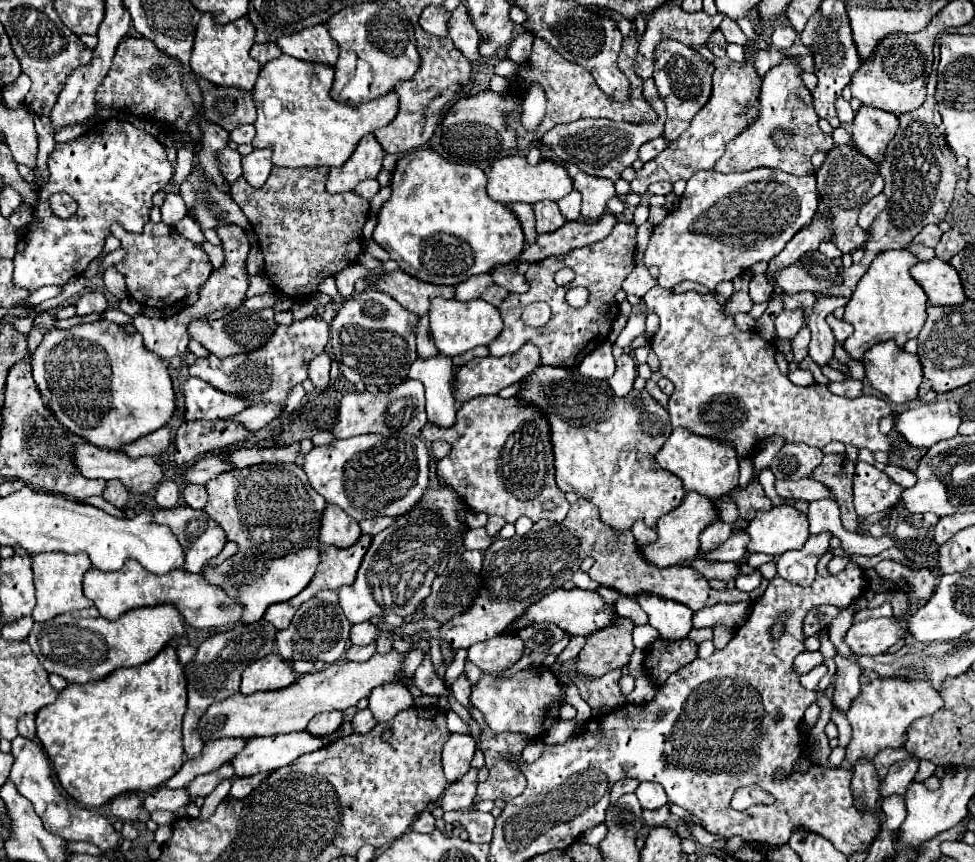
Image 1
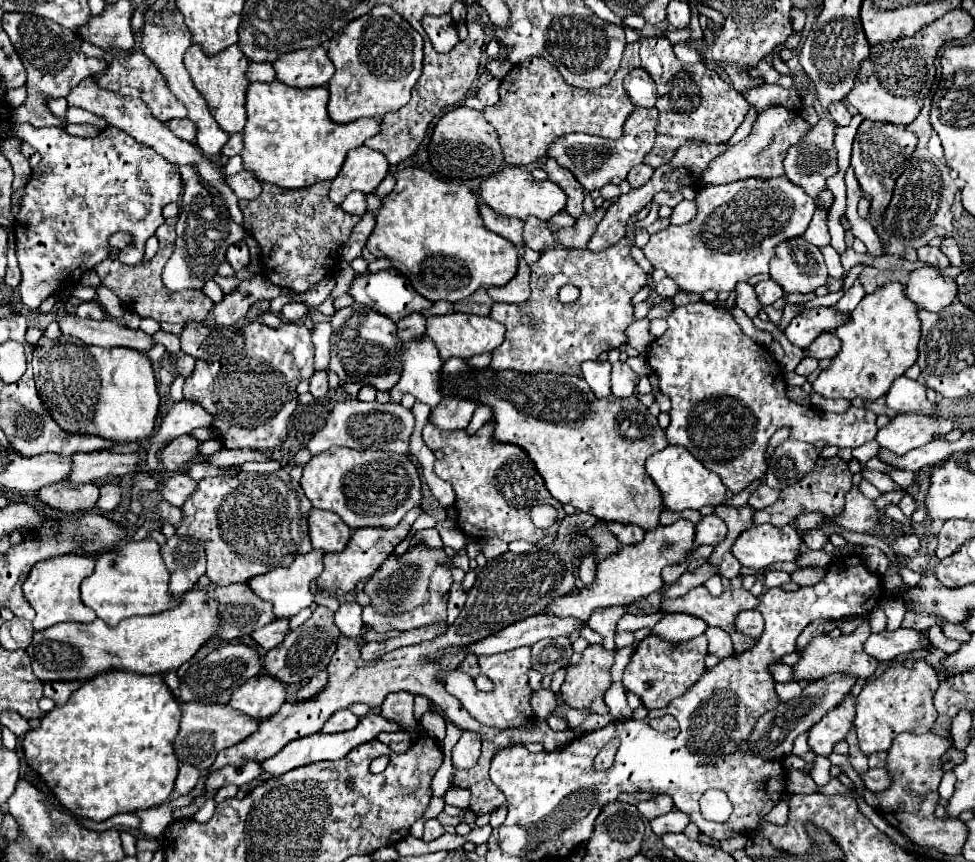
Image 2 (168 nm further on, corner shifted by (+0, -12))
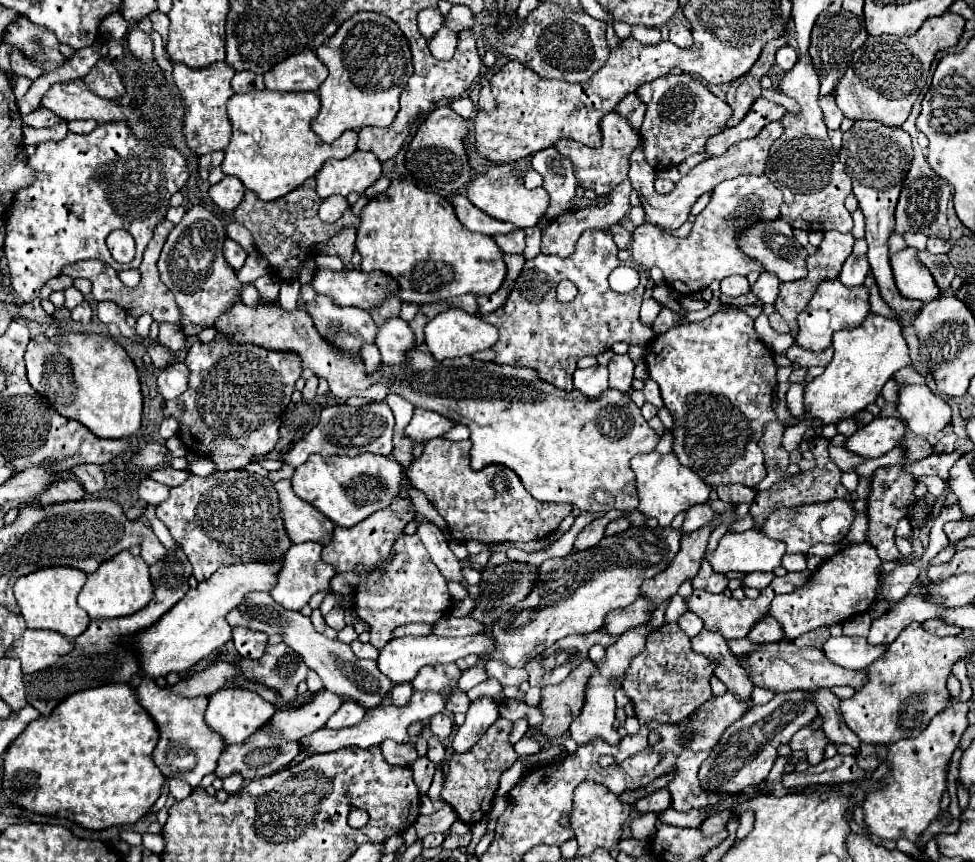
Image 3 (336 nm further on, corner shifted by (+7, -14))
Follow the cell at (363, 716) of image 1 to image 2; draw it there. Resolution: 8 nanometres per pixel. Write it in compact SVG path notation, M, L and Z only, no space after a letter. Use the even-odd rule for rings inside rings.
M383 732L383 734L379 734L377 738L379 738L383 744L387 744L393 752L397 752L397 754L405 752L405 750L411 746L411 742L413 742L413 734L409 734L409 732L391 732L391 734Z

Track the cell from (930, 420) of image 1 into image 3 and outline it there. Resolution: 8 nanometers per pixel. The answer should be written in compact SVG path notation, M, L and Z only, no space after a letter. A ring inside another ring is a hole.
M874 418L864 428L856 430L848 440L846 448L864 456L878 458L894 450L906 436L906 424L900 418Z

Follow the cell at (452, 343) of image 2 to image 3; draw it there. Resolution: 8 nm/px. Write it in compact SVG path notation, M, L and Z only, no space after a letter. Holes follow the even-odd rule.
M458 308L438 314L434 320L430 320L424 326L424 342L428 346L428 352L440 362L446 358L472 356L474 352L492 348L496 344L496 340L498 340L496 326L484 322L480 316L468 316L464 310L458 310Z

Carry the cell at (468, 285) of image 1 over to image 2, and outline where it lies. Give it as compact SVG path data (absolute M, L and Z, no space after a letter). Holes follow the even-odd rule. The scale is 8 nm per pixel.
M439 300L439 302L433 302L431 308L427 308L427 312L421 312L425 318L429 316L435 316L435 314L449 314L453 312L453 304L447 302L447 300Z

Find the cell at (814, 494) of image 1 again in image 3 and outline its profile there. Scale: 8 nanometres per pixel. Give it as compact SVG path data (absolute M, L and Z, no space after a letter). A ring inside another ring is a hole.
M732 484L732 486L714 486L714 490L718 492L718 496L720 496L720 500L724 500L724 502L728 502L728 504L734 504L734 506L738 506L738 504L752 504L754 502L754 498L756 498L756 490L754 488L748 488L748 486L736 486L736 484Z

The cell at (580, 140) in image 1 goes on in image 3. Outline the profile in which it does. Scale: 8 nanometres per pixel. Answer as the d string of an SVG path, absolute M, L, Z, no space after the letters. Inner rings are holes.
M615 111L608 113L600 122L602 132L602 146L600 148L588 148L576 140L560 140L556 142L556 150L570 158L574 166L574 176L578 180L578 186L584 190L594 190L598 196L610 194L614 186L618 186L624 178L628 178L630 168L630 154L640 148L640 134L630 126L628 118Z

